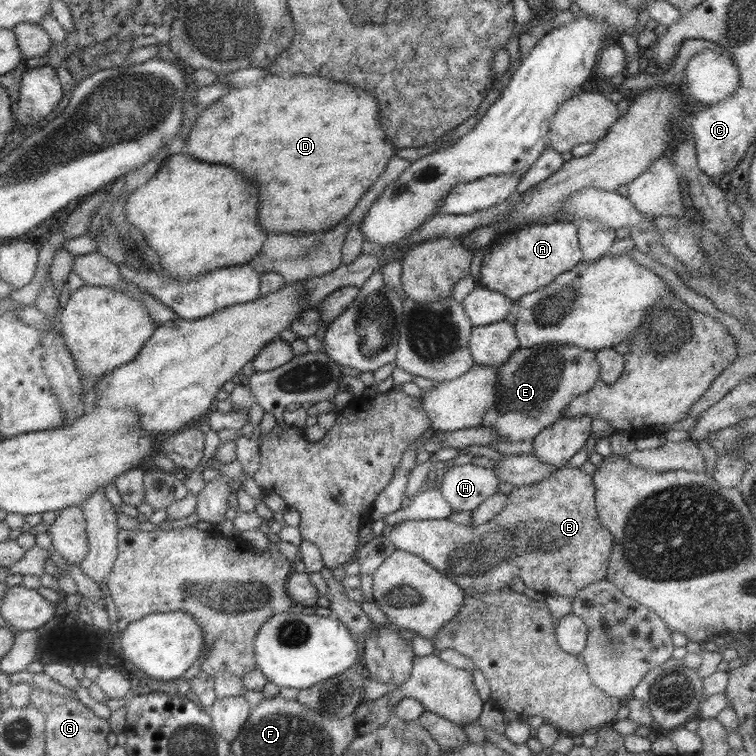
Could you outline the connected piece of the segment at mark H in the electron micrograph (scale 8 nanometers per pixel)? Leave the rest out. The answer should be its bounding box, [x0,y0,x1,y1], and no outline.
[441,464,500,511]

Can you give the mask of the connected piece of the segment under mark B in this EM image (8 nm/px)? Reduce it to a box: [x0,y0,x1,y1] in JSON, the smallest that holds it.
[385,468,615,597]

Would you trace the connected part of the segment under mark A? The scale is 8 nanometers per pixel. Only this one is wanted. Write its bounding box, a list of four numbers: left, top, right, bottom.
[478,220,583,301]

